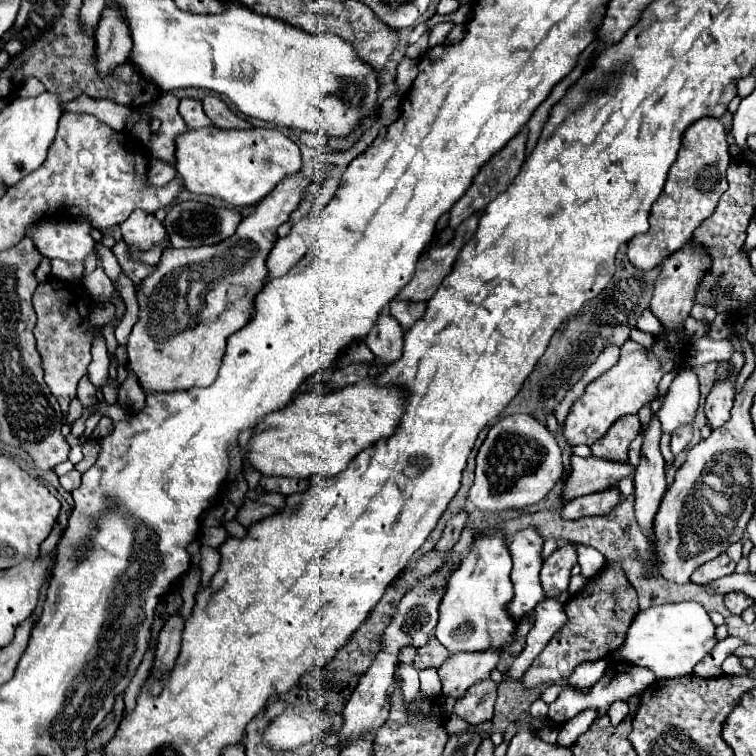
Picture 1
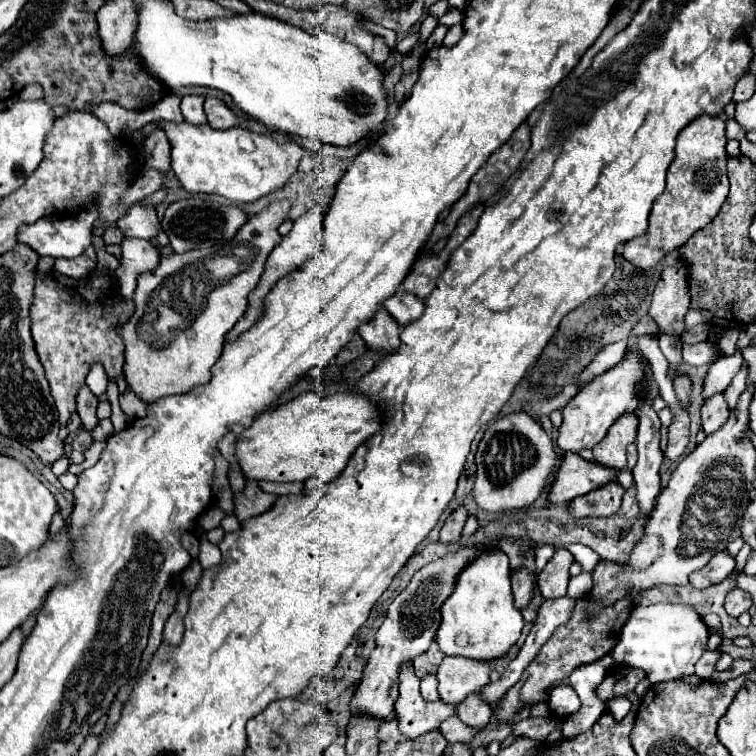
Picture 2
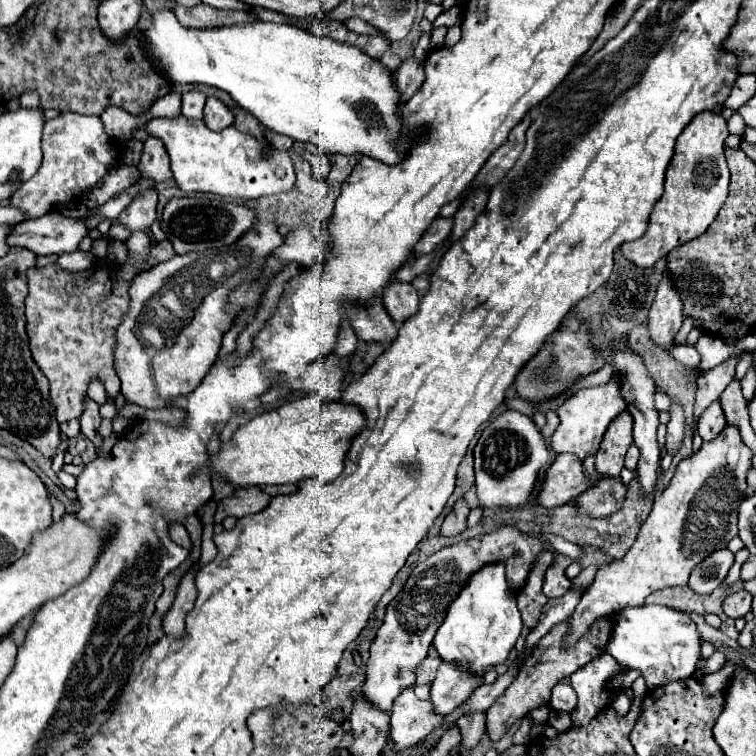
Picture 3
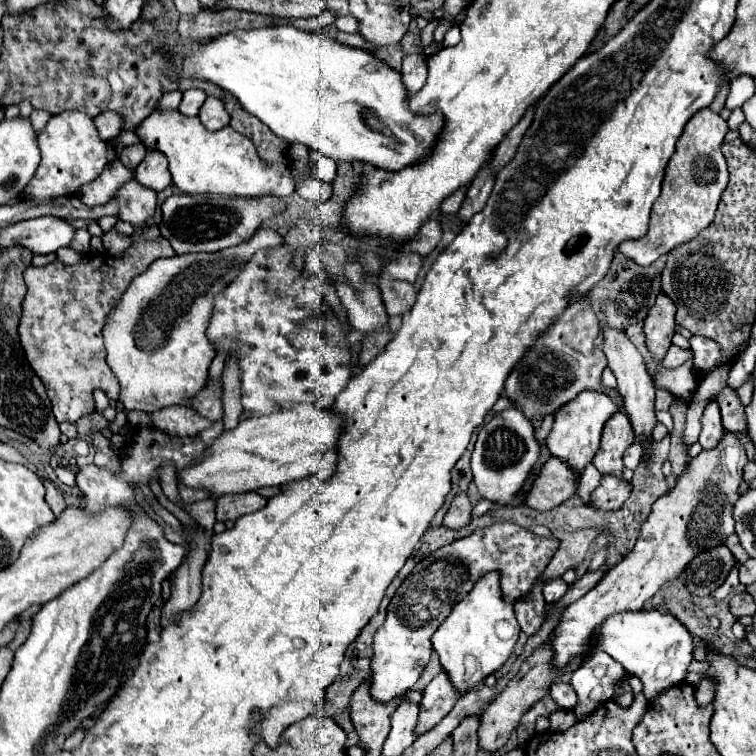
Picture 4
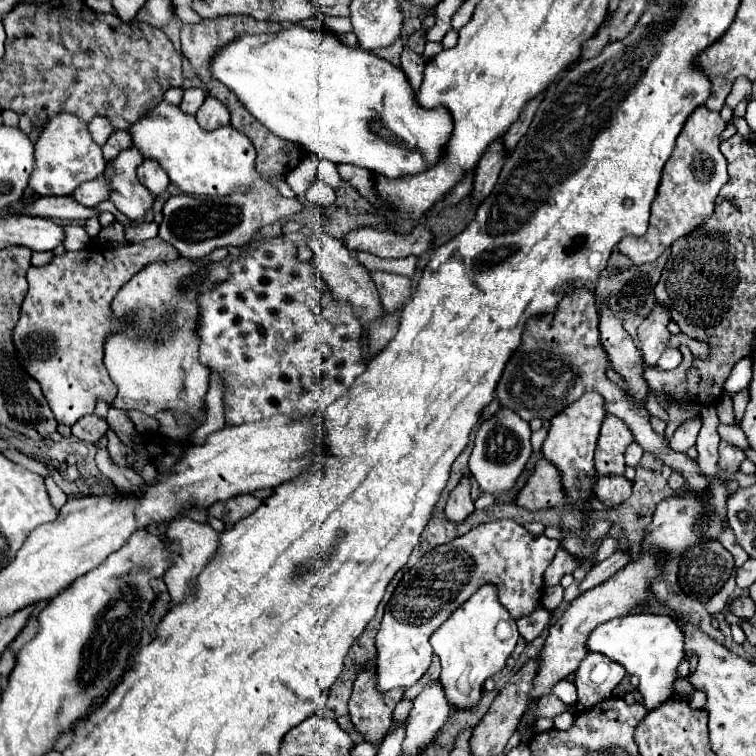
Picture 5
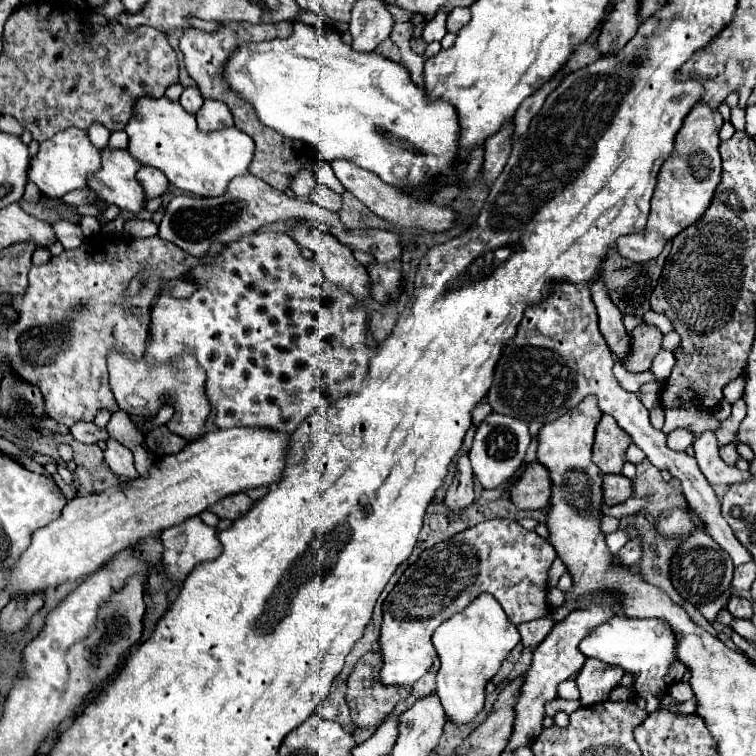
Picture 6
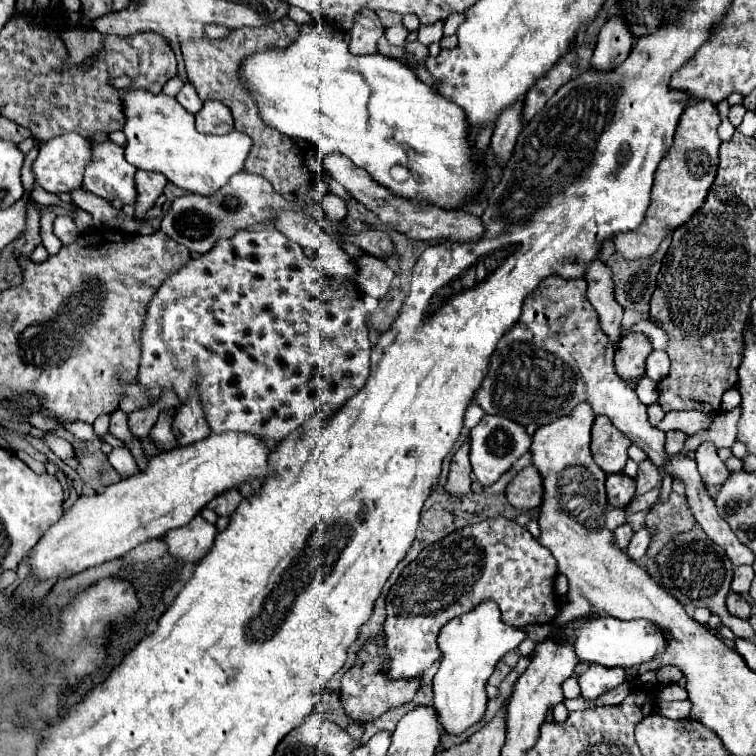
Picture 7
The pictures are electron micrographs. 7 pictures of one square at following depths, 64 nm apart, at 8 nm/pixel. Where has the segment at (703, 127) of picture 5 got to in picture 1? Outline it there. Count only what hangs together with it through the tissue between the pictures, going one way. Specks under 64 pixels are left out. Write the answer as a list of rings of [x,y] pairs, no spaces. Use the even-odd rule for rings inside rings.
[[[704,118],[692,124],[688,132],[684,132],[678,160],[670,168],[670,174],[660,198],[652,204],[650,230],[634,236],[628,242],[626,256],[638,270],[652,270],[666,256],[686,246],[692,240],[694,230],[714,212],[720,196],[728,188],[726,168],[732,162],[728,148],[730,146],[726,140],[726,130],[720,120]]]

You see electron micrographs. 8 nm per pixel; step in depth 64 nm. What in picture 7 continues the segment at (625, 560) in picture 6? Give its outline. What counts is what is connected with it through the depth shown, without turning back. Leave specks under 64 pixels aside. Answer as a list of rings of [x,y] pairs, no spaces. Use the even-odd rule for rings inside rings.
[[[640,528],[640,530],[632,536],[632,540],[630,540],[628,548],[626,548],[626,554],[628,554],[632,560],[640,560],[640,558],[646,554],[648,544],[650,544],[650,532],[648,532],[646,528]]]

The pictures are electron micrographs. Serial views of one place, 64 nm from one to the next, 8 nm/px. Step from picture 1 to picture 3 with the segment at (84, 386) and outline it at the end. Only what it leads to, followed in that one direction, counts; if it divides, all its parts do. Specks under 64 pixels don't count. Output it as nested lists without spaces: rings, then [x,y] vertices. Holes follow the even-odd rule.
[[[86,396],[84,398],[84,410],[82,410],[82,416],[80,416],[80,424],[82,424],[82,434],[92,440],[96,444],[96,448],[100,446],[102,438],[98,434],[98,428],[100,428],[100,416],[98,416],[98,404]]]

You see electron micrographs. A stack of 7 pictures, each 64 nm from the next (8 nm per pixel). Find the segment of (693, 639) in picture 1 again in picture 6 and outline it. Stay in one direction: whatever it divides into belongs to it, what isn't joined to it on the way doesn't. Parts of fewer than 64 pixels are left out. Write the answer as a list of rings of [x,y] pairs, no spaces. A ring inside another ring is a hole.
[[[614,616],[612,620],[600,624],[592,630],[582,642],[580,652],[588,658],[598,658],[606,664],[620,666],[626,672],[636,674],[636,692],[646,700],[646,712],[654,712],[662,706],[664,696],[668,694],[666,674],[670,666],[678,660],[676,658],[678,640],[674,630],[666,620],[658,618],[628,618],[628,616]]]

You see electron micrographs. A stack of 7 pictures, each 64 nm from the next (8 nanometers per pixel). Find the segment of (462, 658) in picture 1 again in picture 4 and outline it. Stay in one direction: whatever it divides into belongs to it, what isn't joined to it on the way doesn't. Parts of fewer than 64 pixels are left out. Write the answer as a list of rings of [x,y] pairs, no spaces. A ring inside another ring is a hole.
[[[442,670],[424,690],[424,698],[422,698],[422,710],[418,716],[418,734],[424,734],[424,730],[436,726],[456,704],[456,700],[460,700],[462,692],[458,692],[458,688],[454,688],[450,676],[446,670]]]

